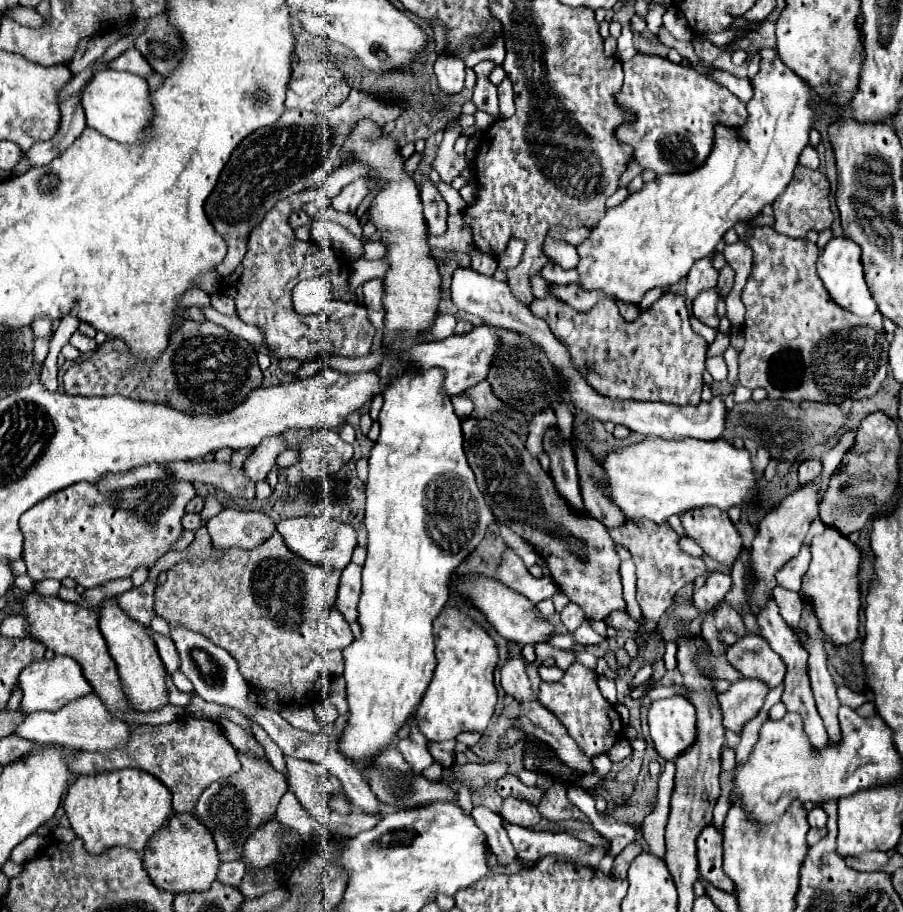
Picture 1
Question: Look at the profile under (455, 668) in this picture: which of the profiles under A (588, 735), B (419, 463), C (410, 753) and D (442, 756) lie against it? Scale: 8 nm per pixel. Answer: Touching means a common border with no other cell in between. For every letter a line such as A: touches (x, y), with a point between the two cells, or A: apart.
A: apart
B: touches (435, 658)
C: touches (419, 728)
D: touches (441, 741)

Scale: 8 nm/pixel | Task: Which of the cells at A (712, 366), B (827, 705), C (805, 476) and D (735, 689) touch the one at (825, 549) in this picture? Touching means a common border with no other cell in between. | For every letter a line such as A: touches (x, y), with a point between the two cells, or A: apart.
A: apart
B: touches (816, 617)
C: apart
D: apart

